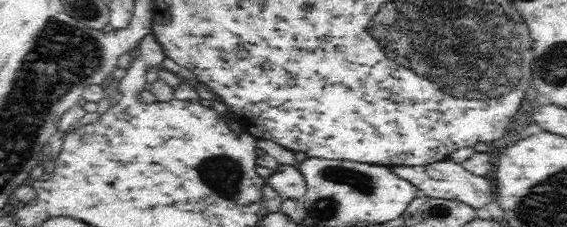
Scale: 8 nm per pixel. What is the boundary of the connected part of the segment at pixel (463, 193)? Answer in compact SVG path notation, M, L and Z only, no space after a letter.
M451 158L425 166L391 166L391 168L397 176L413 182L422 196L457 200L472 206L474 209L485 208L487 204L495 200L491 182L486 177L472 174L469 170L465 170L462 164L455 163Z

